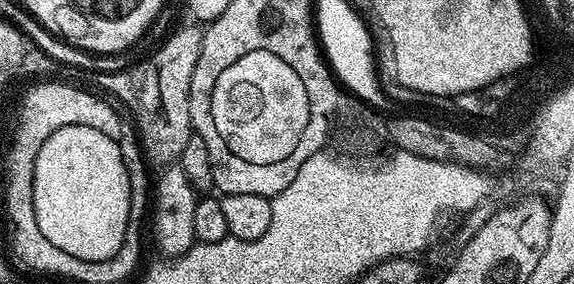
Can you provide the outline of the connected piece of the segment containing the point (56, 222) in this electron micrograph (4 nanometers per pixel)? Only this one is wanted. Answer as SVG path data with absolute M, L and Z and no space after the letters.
M86 125L78 129L61 127L39 147L35 167L37 168L33 172L35 220L39 222L39 231L43 231L43 236L60 250L67 251L84 262L107 260L115 256L121 249L125 229L128 227L130 193L128 169L124 166L116 136L110 135L106 130Z

